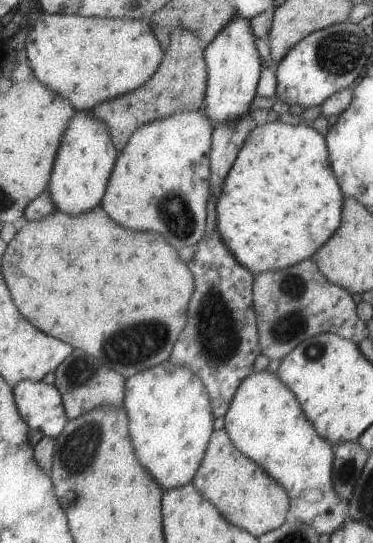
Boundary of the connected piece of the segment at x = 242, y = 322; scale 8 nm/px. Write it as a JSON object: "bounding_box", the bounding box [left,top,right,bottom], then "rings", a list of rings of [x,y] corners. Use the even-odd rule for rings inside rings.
{"bounding_box":[168,229,261,417],"rings":[[[216,229],[207,238],[202,237],[197,241],[196,253],[188,261],[188,269],[193,275],[193,292],[187,305],[184,329],[177,335],[168,360],[175,363],[175,366],[189,367],[189,370],[201,379],[209,397],[213,417],[223,417],[236,388],[253,371],[252,363],[256,356],[261,354],[257,321],[251,300],[254,275],[234,259]]]}

